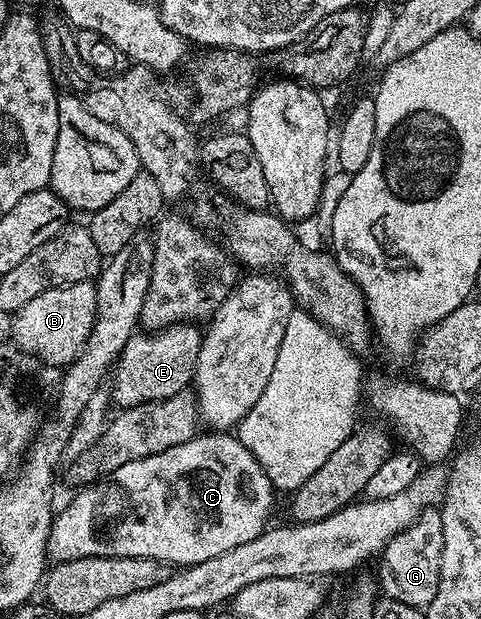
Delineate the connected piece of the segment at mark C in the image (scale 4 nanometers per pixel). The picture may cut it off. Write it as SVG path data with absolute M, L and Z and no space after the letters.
M205 431L159 455L123 463L104 479L74 493L73 502L54 516L49 532L47 557L53 563L88 557L142 557L174 567L203 563L203 559L215 559L231 547L251 543L265 532L275 496L259 459L229 431Z

